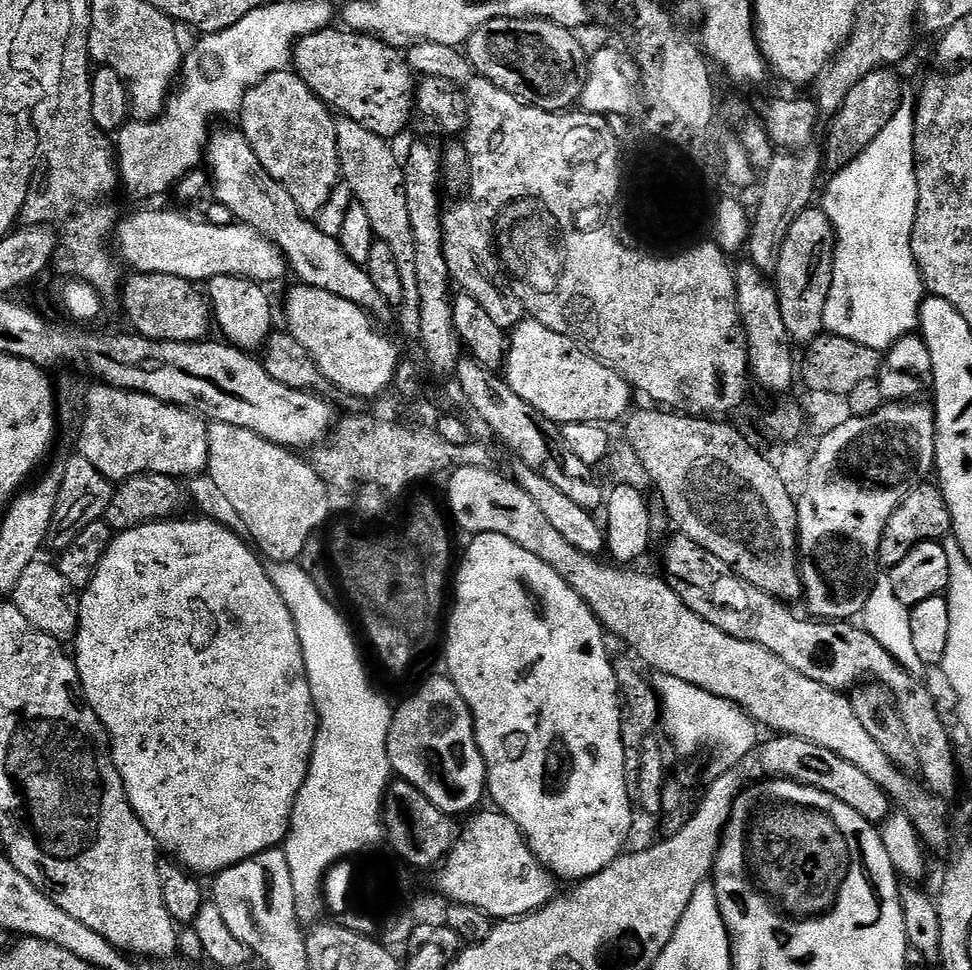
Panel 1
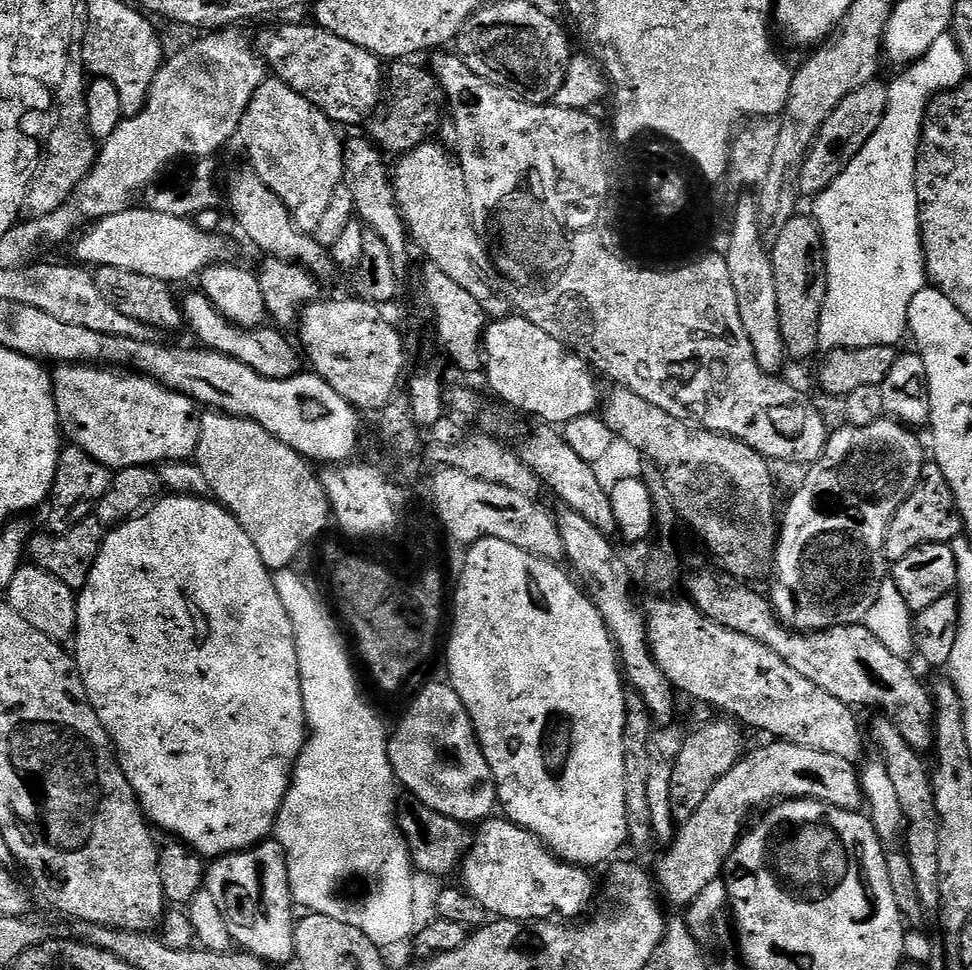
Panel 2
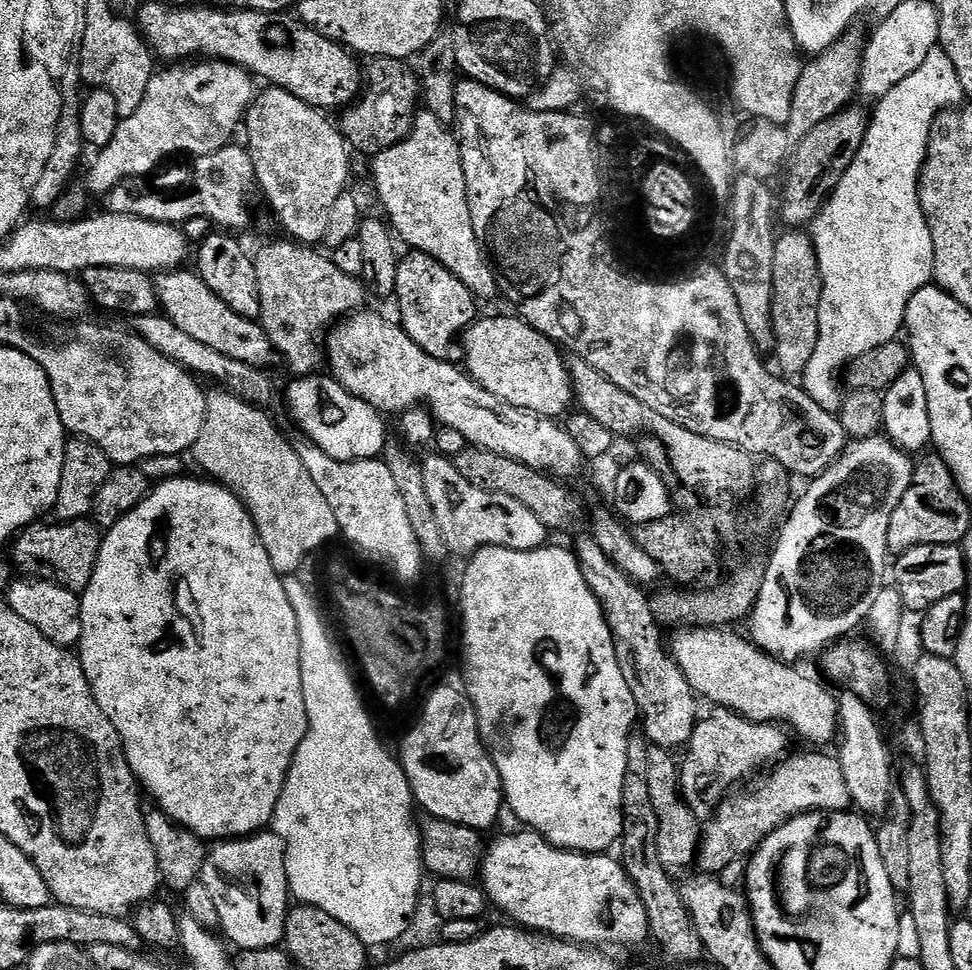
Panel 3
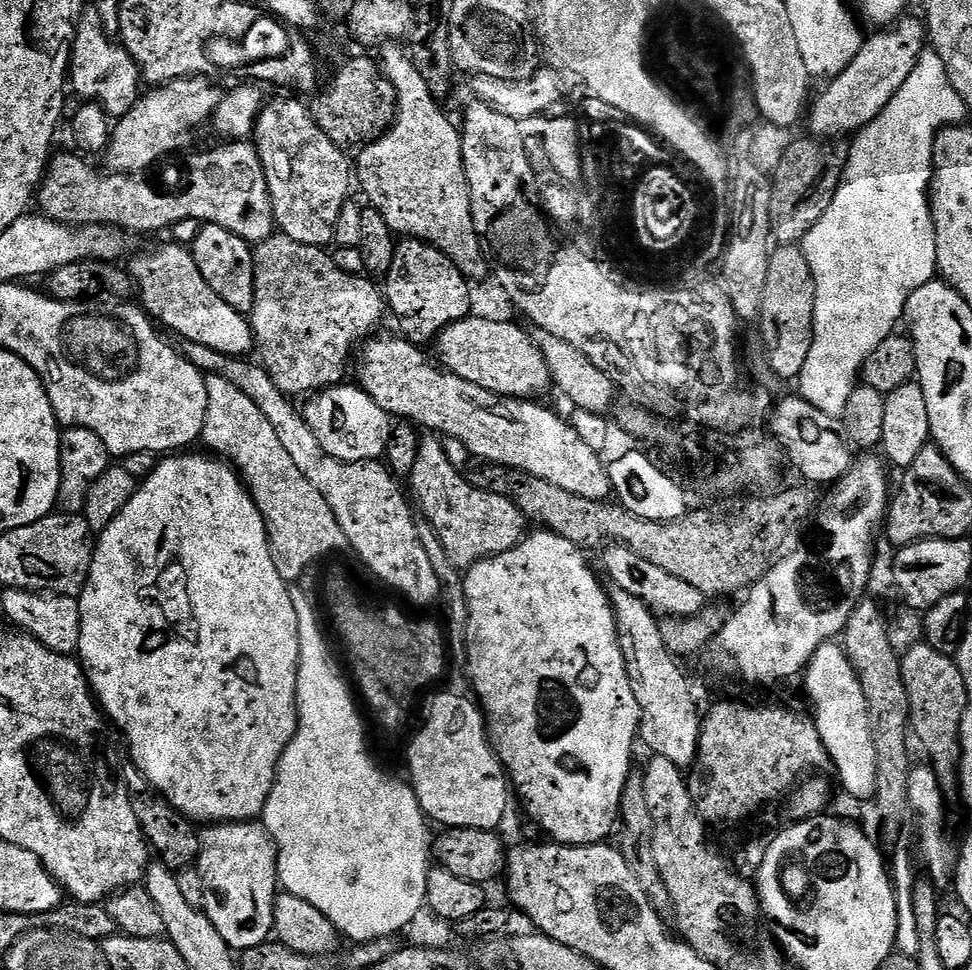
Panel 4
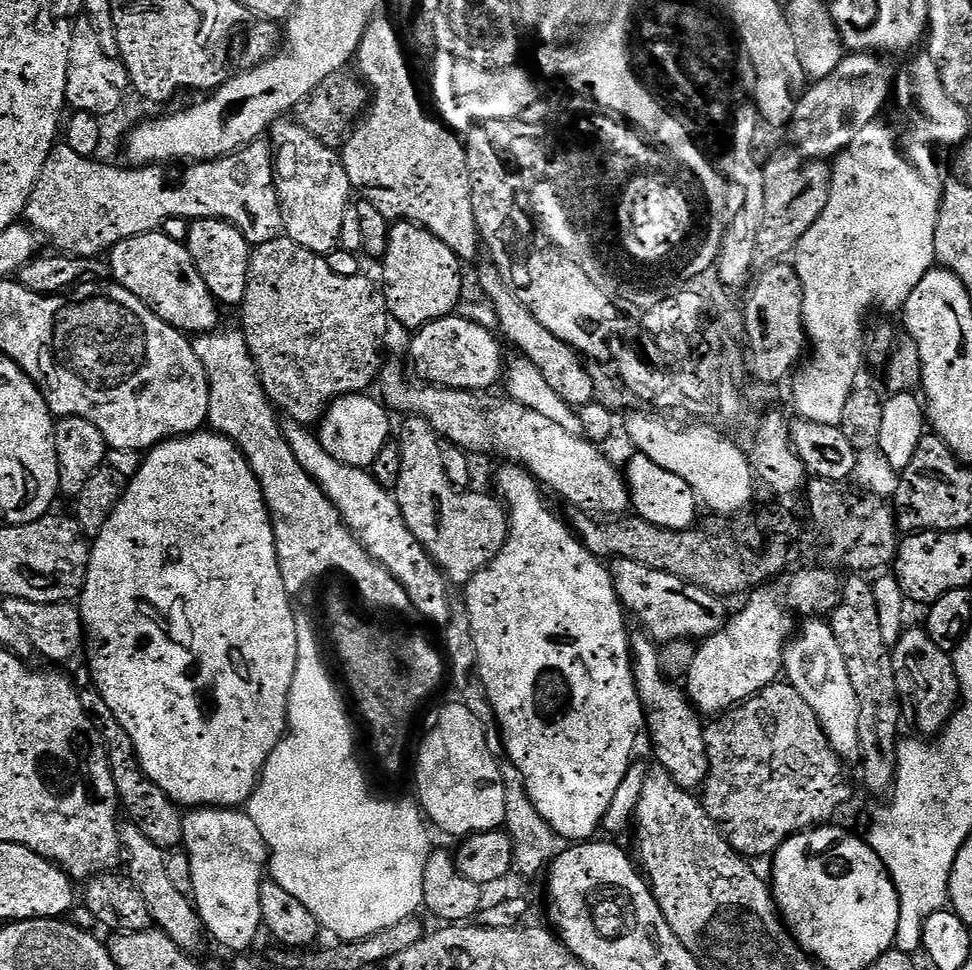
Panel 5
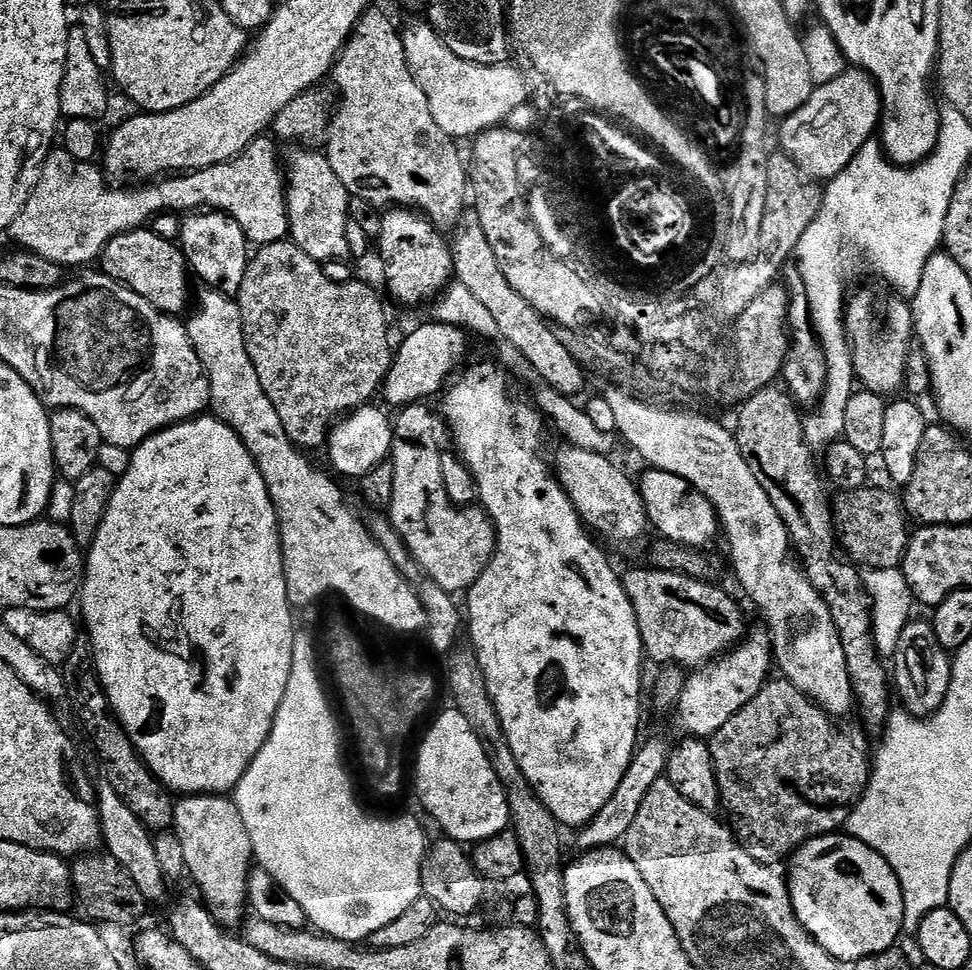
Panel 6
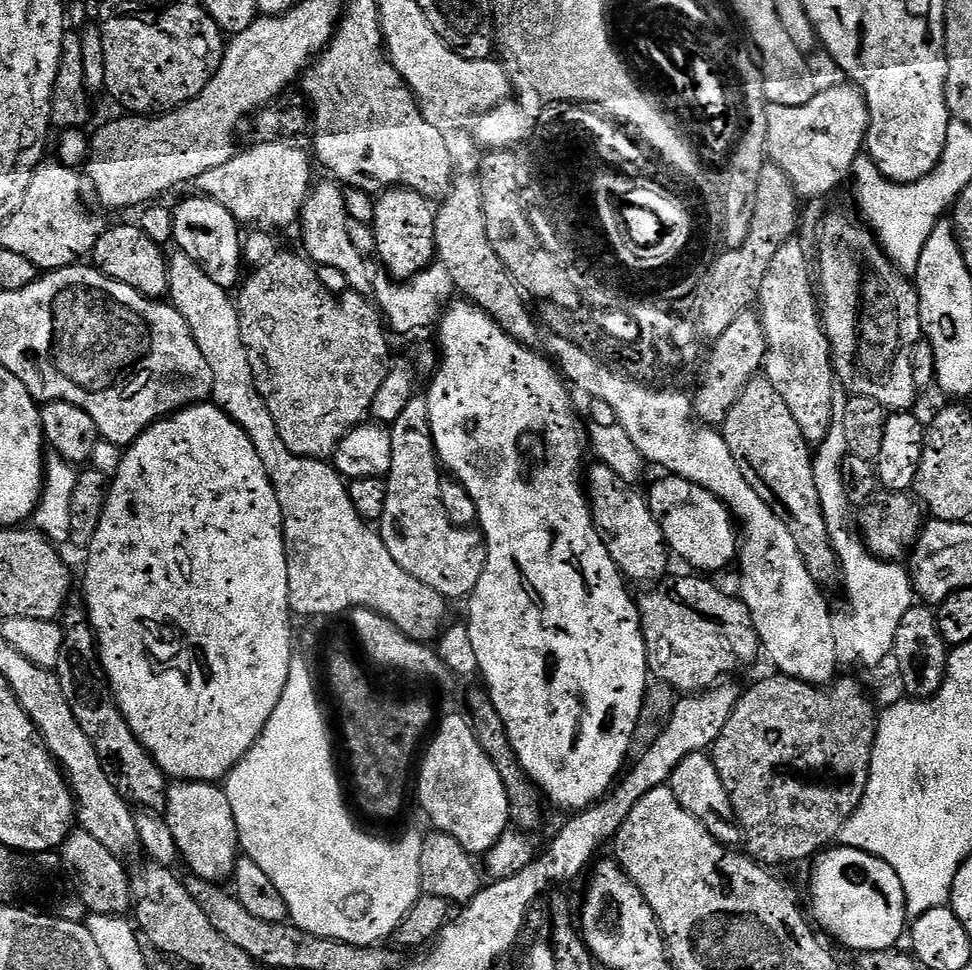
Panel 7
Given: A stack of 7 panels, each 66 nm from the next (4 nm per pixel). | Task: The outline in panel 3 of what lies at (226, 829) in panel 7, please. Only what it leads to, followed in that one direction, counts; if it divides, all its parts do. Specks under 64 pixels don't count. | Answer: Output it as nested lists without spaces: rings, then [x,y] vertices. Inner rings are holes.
[[[275,830],[213,843],[204,860],[204,869],[200,871],[200,880],[206,890],[210,890],[210,898],[218,910],[219,931],[229,941],[232,939],[237,949],[274,948],[283,941],[290,893],[284,839]]]

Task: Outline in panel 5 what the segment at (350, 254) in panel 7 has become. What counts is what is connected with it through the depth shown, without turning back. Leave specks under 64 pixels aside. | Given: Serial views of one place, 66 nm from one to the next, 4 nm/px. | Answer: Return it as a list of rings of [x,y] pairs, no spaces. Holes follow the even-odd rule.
[[[281,118],[272,125],[270,147],[276,169],[278,206],[284,223],[283,235],[298,242],[298,246],[306,246],[306,250],[327,257],[329,252],[340,247],[342,218],[346,218],[346,210],[354,196],[341,153],[314,138],[292,118]]]

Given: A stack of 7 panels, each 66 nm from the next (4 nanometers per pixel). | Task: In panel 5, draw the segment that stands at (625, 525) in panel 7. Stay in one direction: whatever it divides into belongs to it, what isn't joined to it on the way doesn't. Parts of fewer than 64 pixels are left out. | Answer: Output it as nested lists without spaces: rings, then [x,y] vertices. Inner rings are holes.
[[[388,362],[380,369],[378,389],[380,388],[381,394],[379,395],[393,413],[404,412],[403,414],[421,416],[423,420],[430,422],[433,430],[447,443],[457,444],[469,454],[493,452],[494,455],[501,456],[501,461],[527,468],[545,489],[553,488],[562,499],[574,504],[572,506],[575,509],[591,512],[601,518],[616,518],[629,511],[630,497],[625,473],[621,469],[619,472],[591,440],[585,439],[584,436],[569,434],[566,430],[562,430],[562,426],[550,422],[550,418],[538,414],[538,410],[530,410],[518,401],[505,398],[503,395],[500,397],[492,396],[496,394],[481,394],[479,391],[464,392],[460,388],[441,388],[429,383],[423,386],[416,384],[411,384],[404,377],[404,368],[400,364]]]

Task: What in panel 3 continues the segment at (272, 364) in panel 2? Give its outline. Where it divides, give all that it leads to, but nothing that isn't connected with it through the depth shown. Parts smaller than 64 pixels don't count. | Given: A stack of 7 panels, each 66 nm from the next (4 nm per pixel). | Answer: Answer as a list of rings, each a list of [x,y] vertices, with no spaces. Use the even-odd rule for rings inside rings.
[[[169,270],[155,277],[156,302],[159,311],[174,326],[178,326],[189,338],[210,346],[210,350],[218,350],[218,354],[226,354],[226,358],[235,358],[238,362],[246,362],[246,366],[271,369],[271,364],[278,360],[278,353],[270,342],[264,327],[256,320],[246,318],[242,314],[234,314],[206,282],[202,282],[199,272],[195,270]]]

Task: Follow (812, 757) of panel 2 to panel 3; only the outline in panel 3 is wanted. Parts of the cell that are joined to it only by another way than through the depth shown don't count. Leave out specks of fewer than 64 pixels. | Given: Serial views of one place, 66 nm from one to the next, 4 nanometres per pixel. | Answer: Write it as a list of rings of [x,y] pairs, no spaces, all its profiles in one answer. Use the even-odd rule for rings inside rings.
[[[824,750],[808,751],[812,752],[800,752],[797,756],[781,759],[764,774],[769,776],[761,775],[755,781],[757,784],[753,788],[746,789],[740,797],[729,795],[716,805],[709,815],[713,816],[705,824],[703,821],[699,833],[698,864],[700,860],[701,873],[720,874],[716,872],[726,871],[735,860],[751,857],[765,837],[801,812],[843,812],[852,804],[850,790],[846,790],[846,774],[842,774],[839,759],[835,755],[827,756]]]

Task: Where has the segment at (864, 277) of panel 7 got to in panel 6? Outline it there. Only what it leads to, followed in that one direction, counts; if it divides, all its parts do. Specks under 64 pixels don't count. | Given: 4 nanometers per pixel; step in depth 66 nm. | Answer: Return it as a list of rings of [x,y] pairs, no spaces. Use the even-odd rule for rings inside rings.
[[[879,287],[860,288],[857,292],[855,289],[847,297],[844,329],[848,332],[848,345],[852,347],[852,365],[859,387],[865,392],[892,398],[904,388],[906,362],[914,347],[912,306],[891,288]]]

